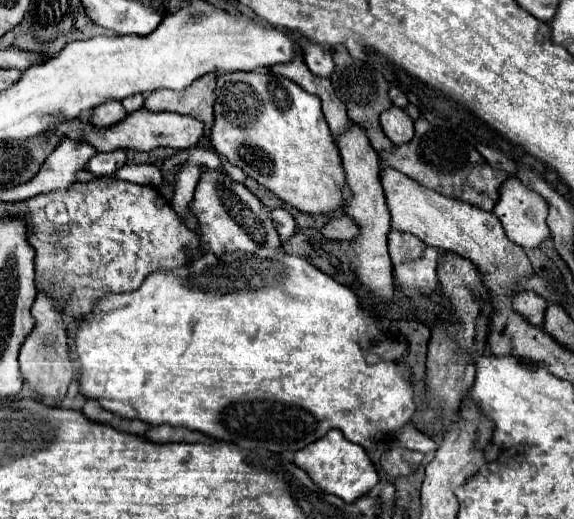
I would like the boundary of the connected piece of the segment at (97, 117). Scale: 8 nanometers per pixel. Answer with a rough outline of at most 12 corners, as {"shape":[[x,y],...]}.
{"shape":[[119,100],[103,102],[89,112],[89,120],[111,126],[127,116]]}

